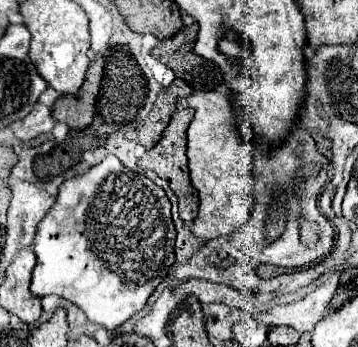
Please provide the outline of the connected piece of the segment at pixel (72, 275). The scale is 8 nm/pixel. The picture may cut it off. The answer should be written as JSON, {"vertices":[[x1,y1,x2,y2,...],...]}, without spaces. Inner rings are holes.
{"vertices":[[106,155,102,163,60,185,56,203,38,225,34,237,38,263,32,271,30,291,38,297,56,293,78,305,88,321,114,331,146,305,150,293,166,277,174,263,174,237,176,231,170,215,170,201,164,189,152,179,126,169,118,157]]}

